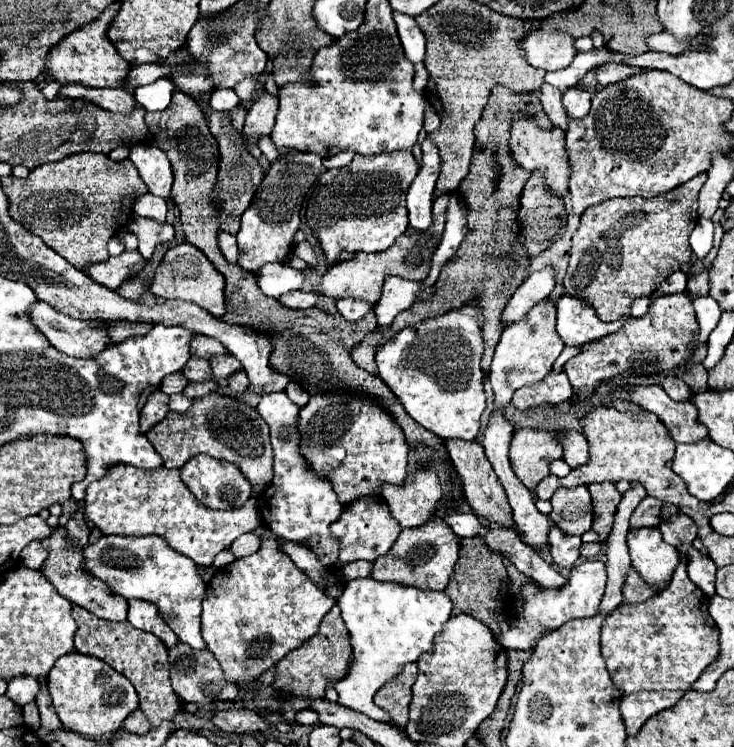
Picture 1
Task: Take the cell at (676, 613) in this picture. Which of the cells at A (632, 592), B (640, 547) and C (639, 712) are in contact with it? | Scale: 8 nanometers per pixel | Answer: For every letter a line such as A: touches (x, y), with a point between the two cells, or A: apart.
A: touches (641, 601)
B: touches (673, 575)
C: touches (654, 690)

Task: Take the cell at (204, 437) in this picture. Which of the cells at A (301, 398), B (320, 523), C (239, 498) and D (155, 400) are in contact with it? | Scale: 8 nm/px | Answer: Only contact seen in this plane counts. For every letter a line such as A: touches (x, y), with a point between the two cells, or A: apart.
A: apart
B: touches (271, 446)
C: touches (222, 460)
D: touches (158, 422)

